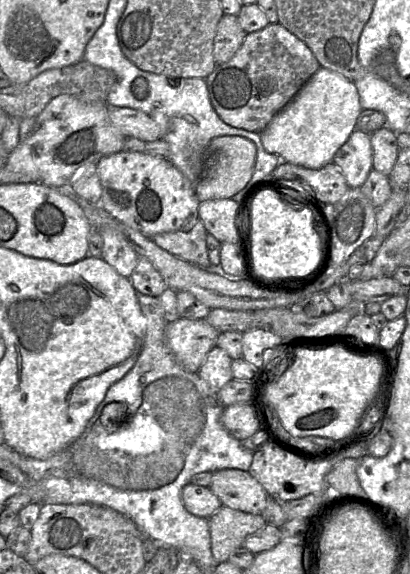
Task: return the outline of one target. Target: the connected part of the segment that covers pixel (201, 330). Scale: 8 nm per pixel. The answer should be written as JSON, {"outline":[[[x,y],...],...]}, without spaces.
{"outline":[[[180,318],[168,323],[167,343],[182,367],[198,372],[208,353],[217,346],[220,332],[206,319]]]}

